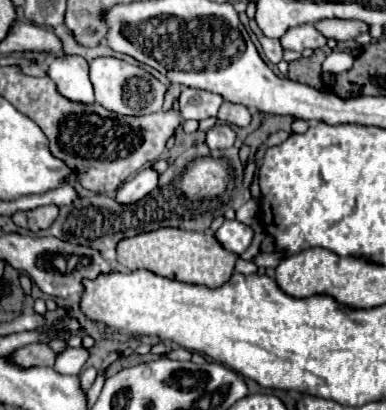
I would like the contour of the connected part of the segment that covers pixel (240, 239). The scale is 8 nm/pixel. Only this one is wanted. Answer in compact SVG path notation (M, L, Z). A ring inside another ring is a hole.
M225 220L221 224L221 228L215 232L215 238L219 240L219 244L225 250L239 256L249 248L249 244L253 240L253 230L237 220Z

